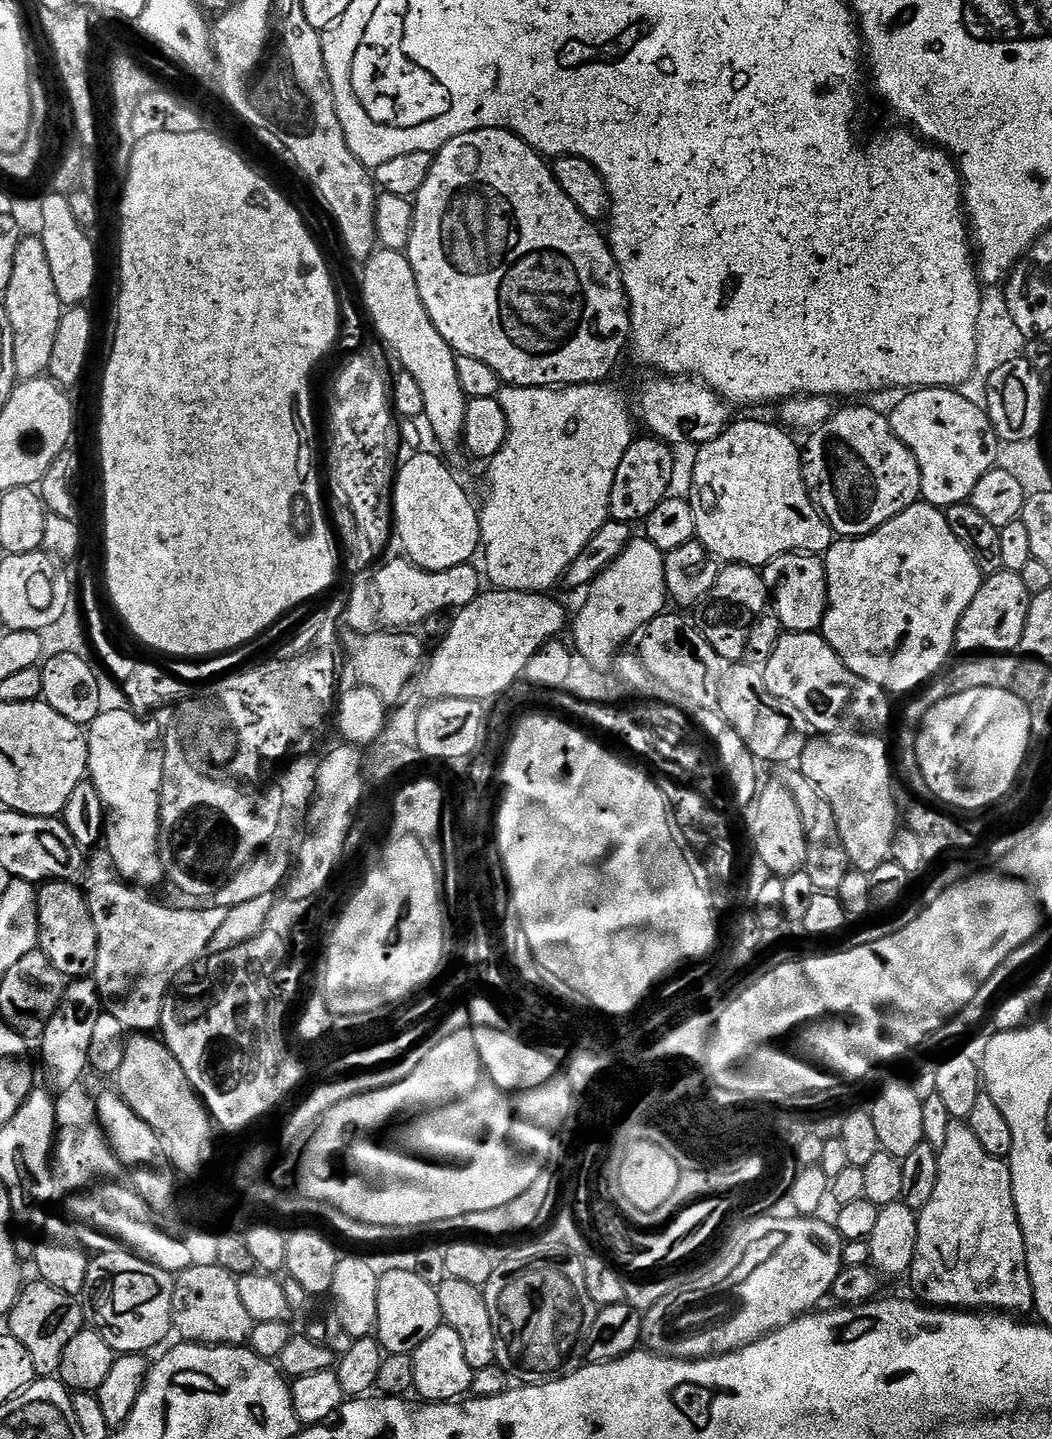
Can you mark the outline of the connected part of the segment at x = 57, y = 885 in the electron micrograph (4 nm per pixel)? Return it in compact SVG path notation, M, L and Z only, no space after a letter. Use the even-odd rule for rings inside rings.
M49 880L39 885L36 893L38 926L40 927L39 951L50 958L50 966L65 978L88 978L98 967L98 934L94 930L94 918L90 918L88 899L83 891L76 889L75 883L67 880Z

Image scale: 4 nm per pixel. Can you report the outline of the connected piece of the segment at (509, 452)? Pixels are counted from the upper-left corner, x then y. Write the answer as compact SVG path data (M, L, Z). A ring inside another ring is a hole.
M601 382L599 384L569 384L554 388L514 388L511 386L501 387L498 399L508 423L508 433L498 454L487 461L488 468L488 497L484 500L484 508L479 509L480 513L480 546L482 557L484 556L484 568L486 580L493 589L502 592L539 592L547 593L548 588L555 584L559 585L564 579L566 570L582 550L586 550L586 542L602 530L602 526L609 520L608 507L610 506L610 490L614 486L614 474L618 470L618 462L622 462L622 454L634 439L632 424L634 428L634 416L630 411L630 404L624 401L624 396L616 388L611 388L611 383Z

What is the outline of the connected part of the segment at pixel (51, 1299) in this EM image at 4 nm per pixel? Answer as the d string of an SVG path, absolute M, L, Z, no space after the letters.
M43 1282L35 1283L25 1283L21 1287L20 1297L6 1317L6 1328L11 1336L22 1342L22 1346L26 1346L26 1351L34 1362L37 1377L52 1378L59 1373L62 1354L66 1346L70 1346L70 1338L85 1331L84 1309L77 1297L68 1296Z

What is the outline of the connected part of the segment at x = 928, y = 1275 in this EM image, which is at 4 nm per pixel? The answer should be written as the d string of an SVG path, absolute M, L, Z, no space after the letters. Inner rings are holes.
M966 1122L949 1123L946 1142L936 1157L938 1178L930 1202L919 1209L918 1236L910 1269L912 1292L919 1303L937 1310L991 1310L997 1314L1020 1314L1033 1307L1032 1287L1026 1270L1024 1239L1012 1193L1012 1175L1004 1160L982 1150Z

